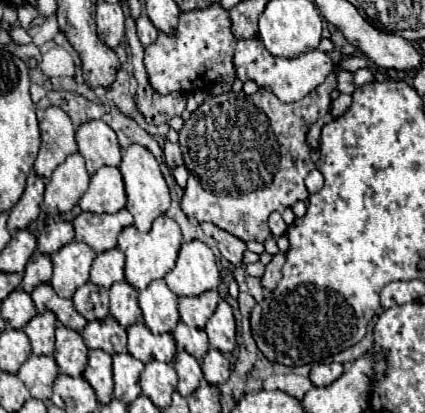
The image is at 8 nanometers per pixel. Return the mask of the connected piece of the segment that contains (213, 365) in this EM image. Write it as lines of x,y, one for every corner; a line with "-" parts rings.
209,348
207,356
203,358
203,374
205,374
205,380
213,386
221,386
227,382
229,378
229,370
231,370
231,362
227,360
227,354
215,350
215,348

